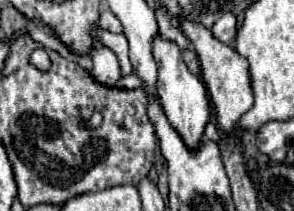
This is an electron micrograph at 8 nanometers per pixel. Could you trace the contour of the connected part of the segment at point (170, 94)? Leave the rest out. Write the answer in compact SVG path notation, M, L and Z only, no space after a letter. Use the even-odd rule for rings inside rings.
M155 37L153 57L155 57L155 63L159 67L157 95L159 95L163 113L169 119L169 123L173 125L173 129L179 133L179 137L183 139L187 149L197 151L201 147L201 137L203 137L205 125L209 121L209 95L207 95L207 89L205 89L203 81L199 77L195 77L185 67L185 63L181 59L181 51L175 43L161 41L159 37Z

